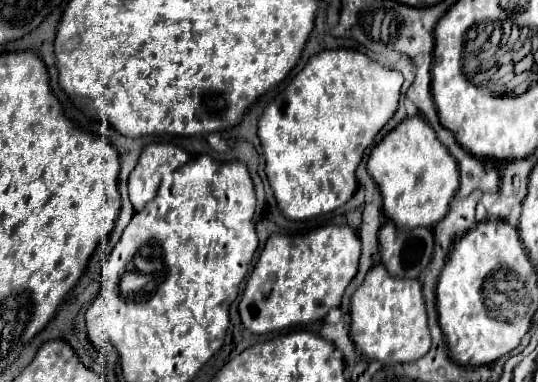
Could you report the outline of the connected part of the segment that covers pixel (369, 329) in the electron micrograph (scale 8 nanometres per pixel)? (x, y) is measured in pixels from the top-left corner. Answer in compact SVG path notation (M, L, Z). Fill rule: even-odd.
M384 265L372 267L364 285L360 285L360 289L352 295L350 317L352 339L366 359L380 361L384 365L408 363L412 359L420 359L430 349L432 339L426 325L422 283L418 279L392 277Z

